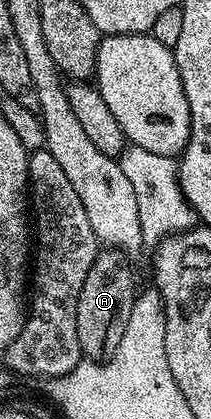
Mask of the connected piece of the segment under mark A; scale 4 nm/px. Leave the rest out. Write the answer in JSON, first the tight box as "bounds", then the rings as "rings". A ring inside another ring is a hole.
{"bounds":[77,249,137,360],"rings":[[[114,249],[102,250],[82,286],[77,305],[77,335],[80,352],[90,360],[110,358],[124,336],[137,288],[133,275],[122,252]]]}

